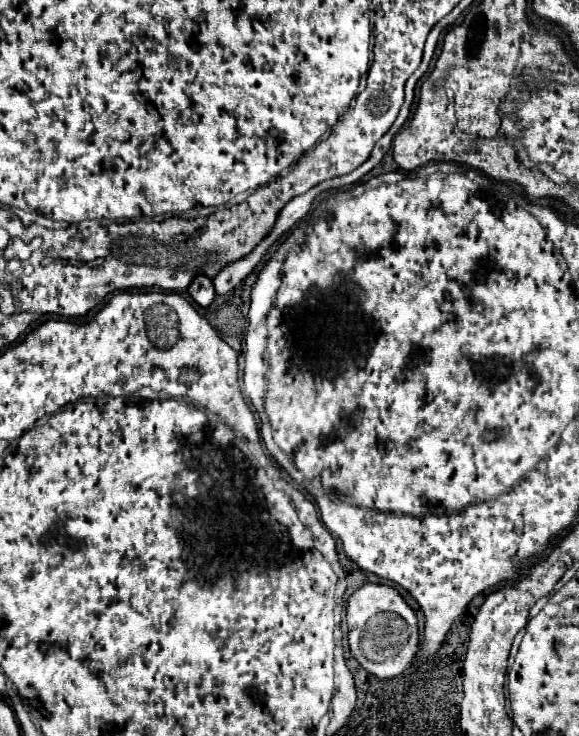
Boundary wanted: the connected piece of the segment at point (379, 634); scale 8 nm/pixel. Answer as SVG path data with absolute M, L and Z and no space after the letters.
M367 583L359 587L347 599L347 627L353 657L363 669L379 679L399 677L405 669L409 669L421 645L415 611L407 605L399 591L389 585Z

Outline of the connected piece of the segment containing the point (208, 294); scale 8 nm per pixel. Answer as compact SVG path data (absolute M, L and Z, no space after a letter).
M195 277L195 281L191 281L189 285L189 295L201 305L201 307L207 307L213 297L215 297L215 287L213 287L213 281L209 277Z

